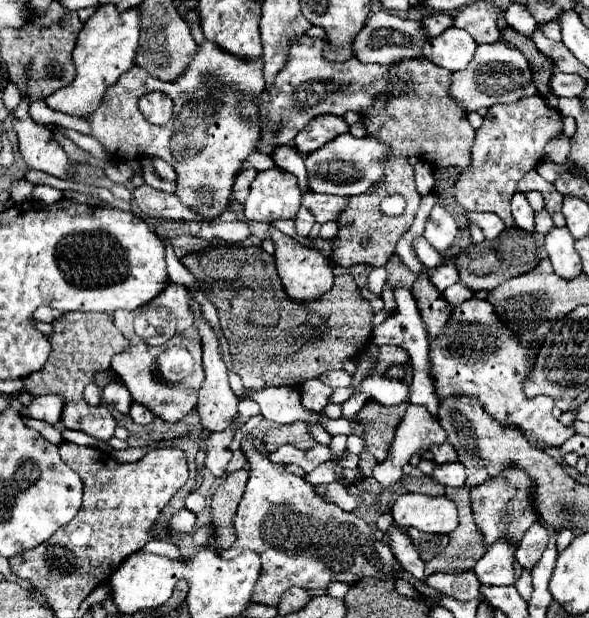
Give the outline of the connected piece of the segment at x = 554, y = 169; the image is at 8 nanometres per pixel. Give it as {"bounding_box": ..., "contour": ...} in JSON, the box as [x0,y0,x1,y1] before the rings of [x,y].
{"bounding_box":[537,162,569,182],"contour":[[[541,162],[541,164],[537,166],[537,172],[539,172],[547,182],[555,182],[557,176],[559,176],[561,172],[565,172],[565,170],[569,170],[569,168],[567,168],[567,166],[559,166],[559,164],[553,166],[553,162]]]}

